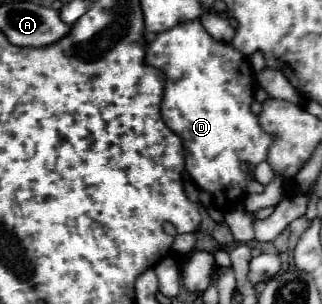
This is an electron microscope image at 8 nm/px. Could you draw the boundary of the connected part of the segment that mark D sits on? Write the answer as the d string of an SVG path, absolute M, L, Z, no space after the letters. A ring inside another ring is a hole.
M197 18L195 22L181 22L179 26L157 34L157 38L147 44L147 64L163 70L167 76L161 114L167 126L183 140L185 170L193 178L195 186L211 196L219 212L235 210L235 206L247 196L247 184L253 176L251 168L255 168L267 158L269 146L275 140L275 136L271 136L259 126L259 118L251 112L255 74L249 64L249 58L239 54L239 50L235 50L231 44L217 42L213 36L209 36L201 20ZM241 164L247 164L249 170L241 170Z

